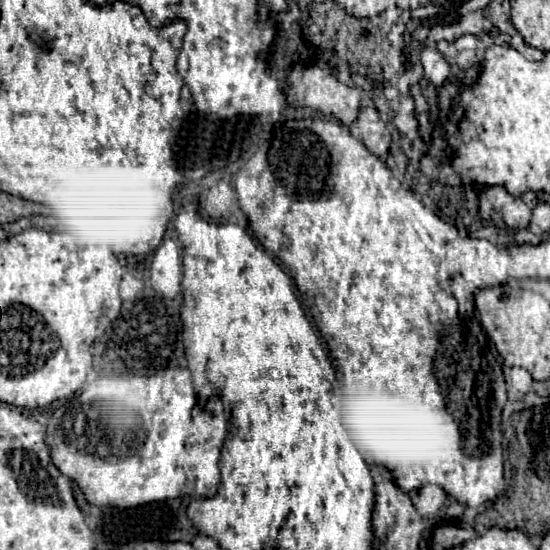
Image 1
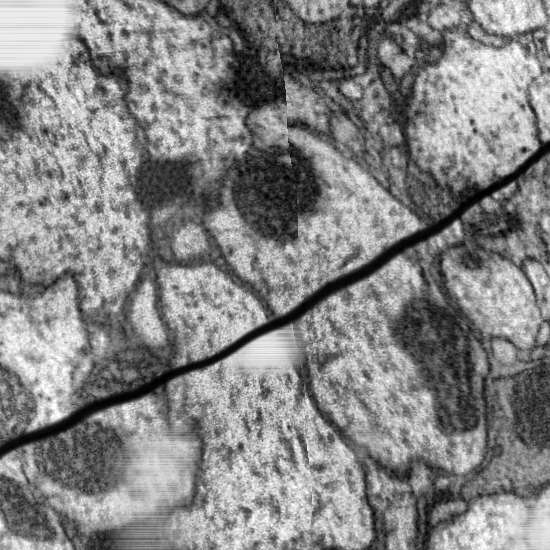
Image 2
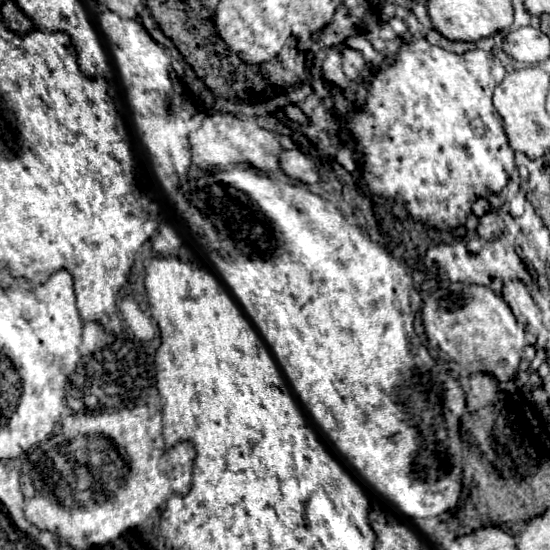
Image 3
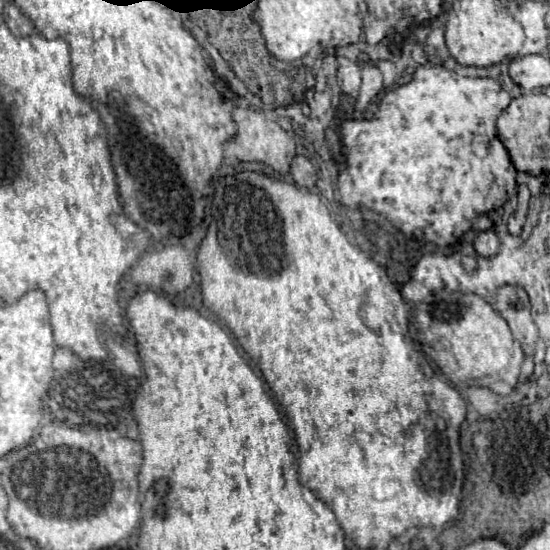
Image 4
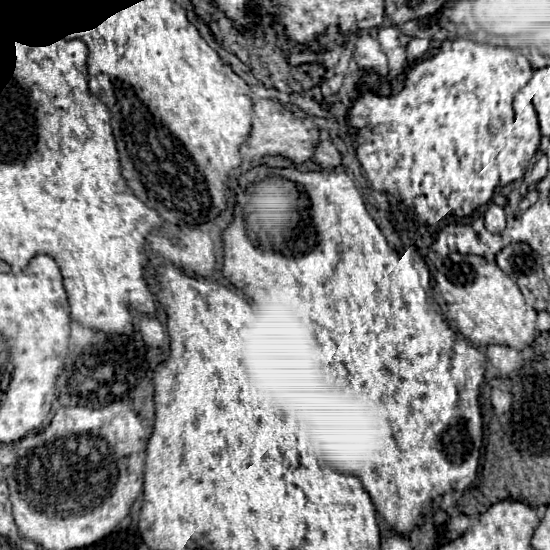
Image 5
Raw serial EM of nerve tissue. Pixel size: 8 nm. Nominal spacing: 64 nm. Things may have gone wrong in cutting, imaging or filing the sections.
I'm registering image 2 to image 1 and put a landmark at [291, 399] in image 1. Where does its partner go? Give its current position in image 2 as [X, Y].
[265, 404]

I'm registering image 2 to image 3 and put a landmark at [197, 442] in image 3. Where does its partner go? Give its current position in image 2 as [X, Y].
[201, 442]

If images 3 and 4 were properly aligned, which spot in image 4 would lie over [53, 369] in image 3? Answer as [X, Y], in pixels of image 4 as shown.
[29, 380]

